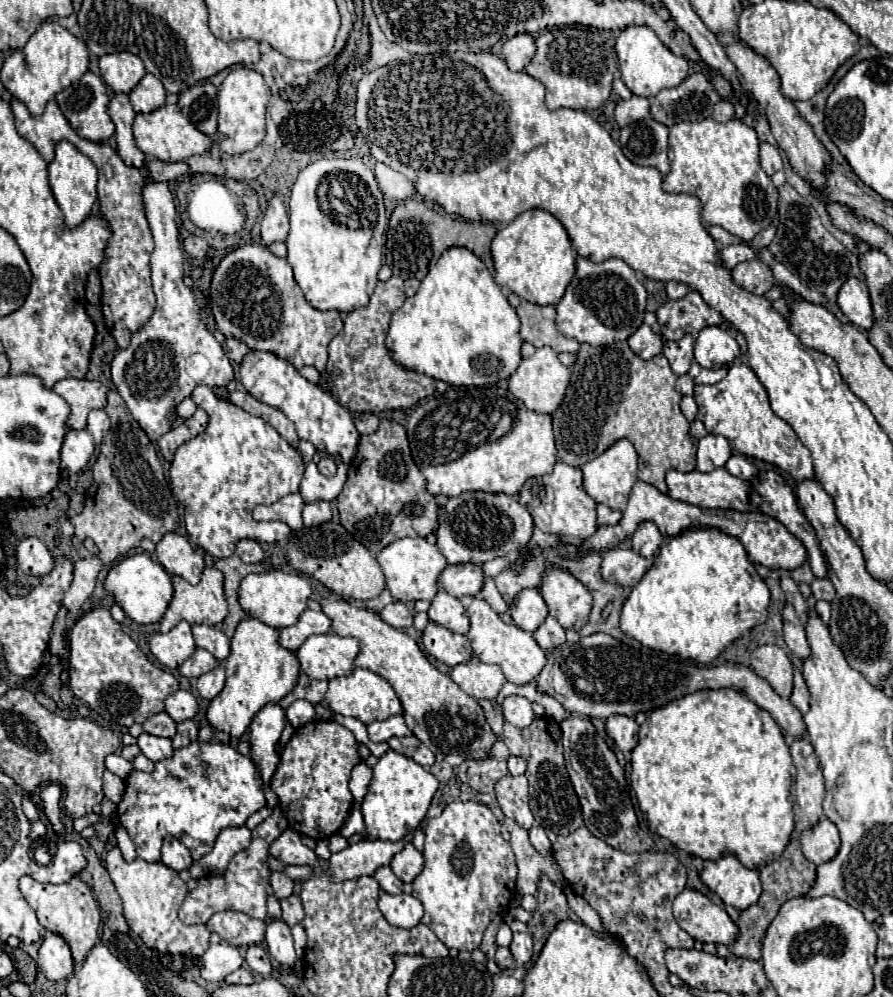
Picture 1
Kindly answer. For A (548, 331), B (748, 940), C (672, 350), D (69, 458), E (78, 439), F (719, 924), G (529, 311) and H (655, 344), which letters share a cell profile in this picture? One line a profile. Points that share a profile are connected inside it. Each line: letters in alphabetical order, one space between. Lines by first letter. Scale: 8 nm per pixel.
A G
B
C
D E
F
H

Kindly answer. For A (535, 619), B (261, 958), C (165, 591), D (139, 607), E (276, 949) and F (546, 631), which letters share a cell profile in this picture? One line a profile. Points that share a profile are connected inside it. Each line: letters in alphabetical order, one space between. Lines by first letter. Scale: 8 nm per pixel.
A
B
C D
E
F

